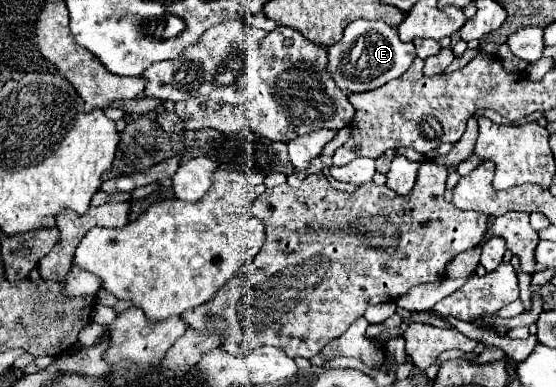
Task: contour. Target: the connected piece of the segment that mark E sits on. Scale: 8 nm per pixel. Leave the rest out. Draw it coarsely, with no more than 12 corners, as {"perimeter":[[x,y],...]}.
{"perimeter":[[357,19],[329,47],[349,93],[373,91],[413,63],[395,27]]}

